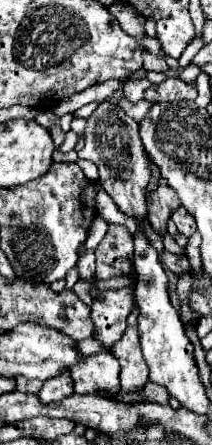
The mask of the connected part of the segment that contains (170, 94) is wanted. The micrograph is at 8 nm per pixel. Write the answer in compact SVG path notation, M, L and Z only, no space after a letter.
M180 78L164 80L162 84L150 86L144 92L144 100L150 102L174 102L174 100L194 100L194 98L196 98L196 88L182 82Z

